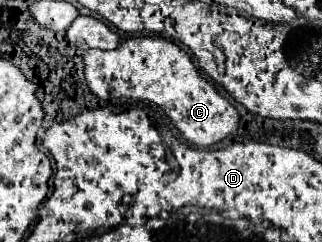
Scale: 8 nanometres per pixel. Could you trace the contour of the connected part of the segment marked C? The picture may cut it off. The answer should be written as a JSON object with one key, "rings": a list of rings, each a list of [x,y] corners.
{"rings":[[[136,36],[122,40],[116,50],[86,50],[84,64],[86,84],[94,96],[100,100],[128,98],[158,104],[192,146],[212,146],[238,128],[236,108],[198,74],[190,56],[166,38]]]}

